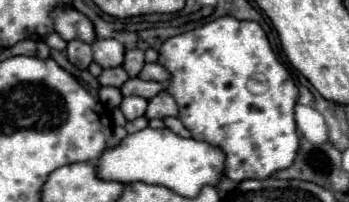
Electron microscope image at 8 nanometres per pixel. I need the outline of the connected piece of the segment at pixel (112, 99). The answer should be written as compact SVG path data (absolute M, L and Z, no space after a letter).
M100 86L98 96L100 96L100 100L102 100L108 108L116 108L116 106L122 102L120 90L118 90L118 88L112 88L112 86Z

